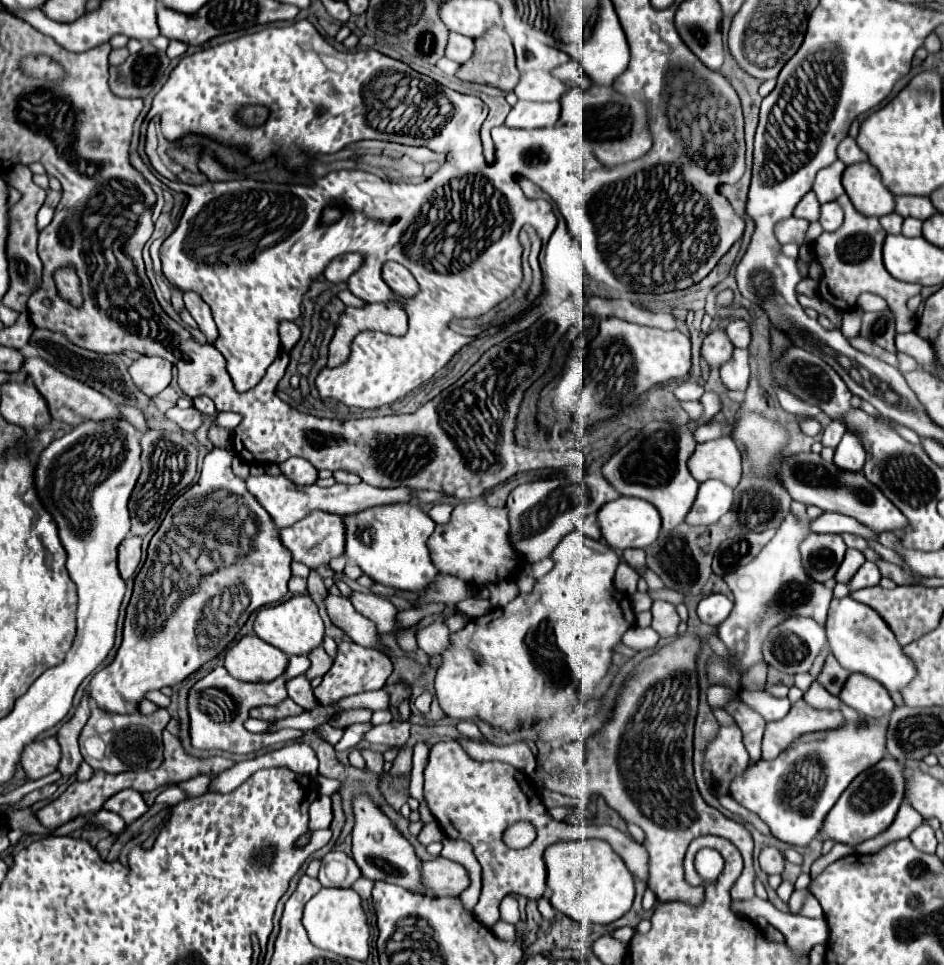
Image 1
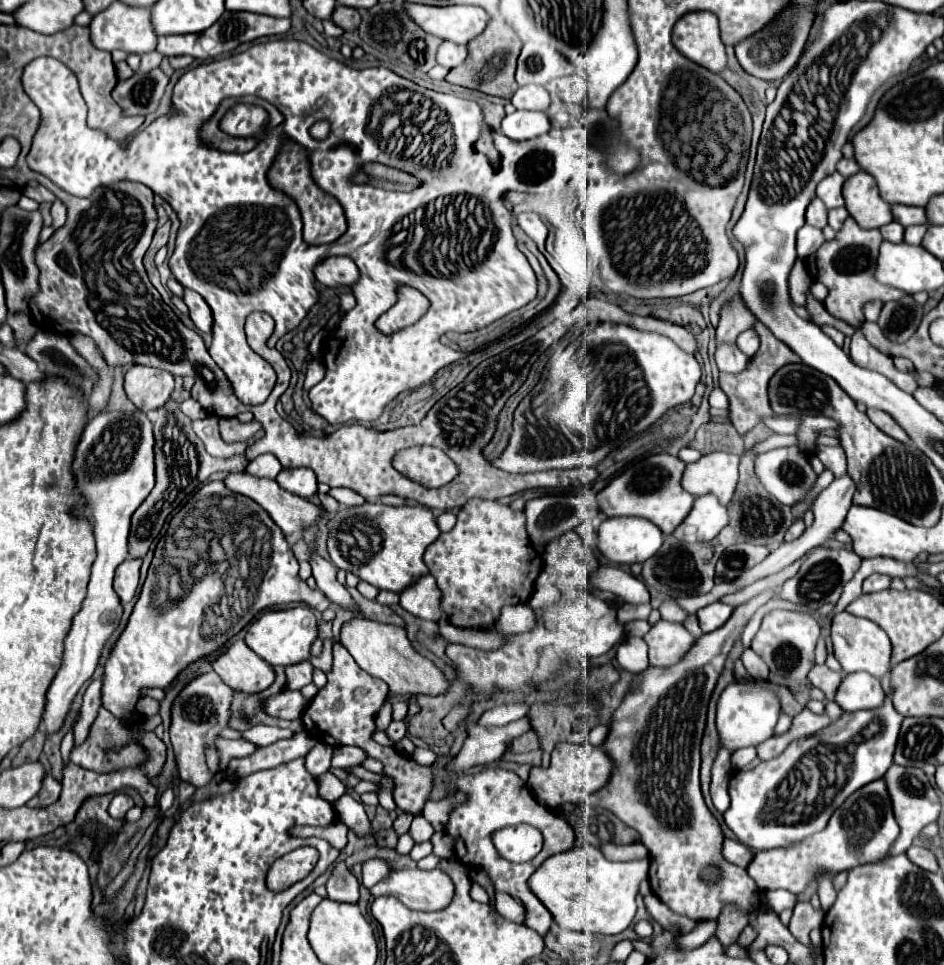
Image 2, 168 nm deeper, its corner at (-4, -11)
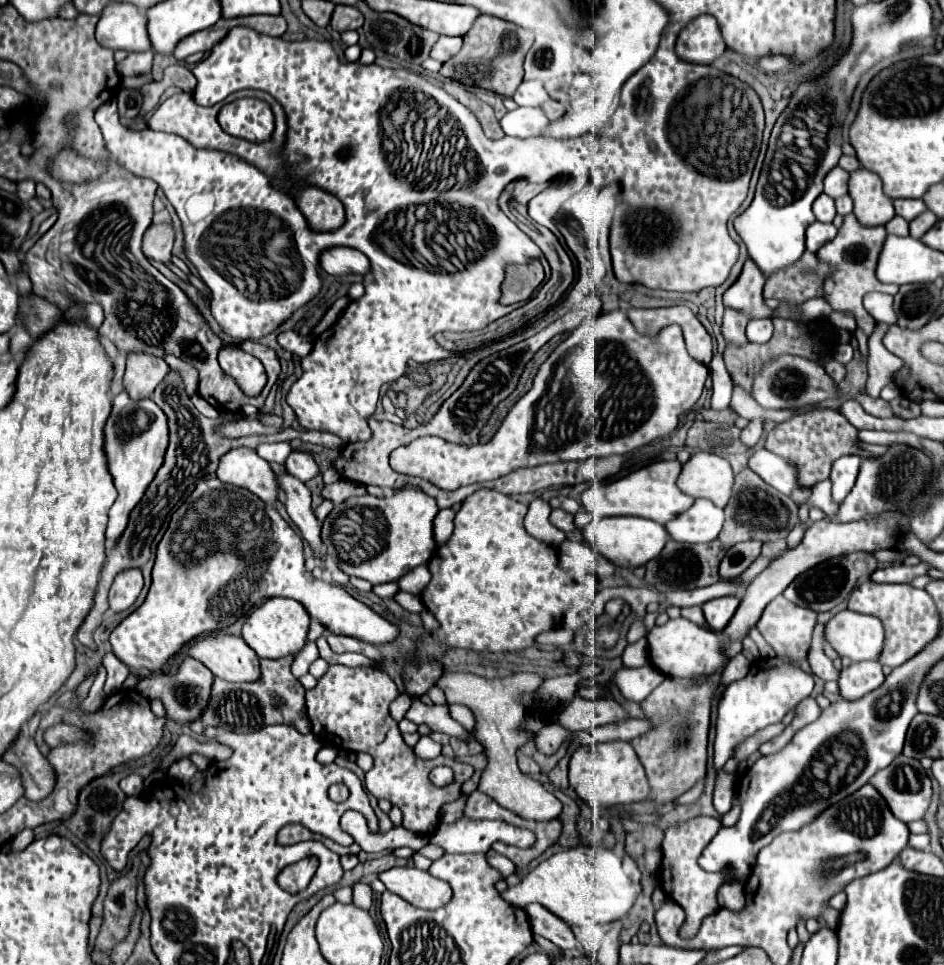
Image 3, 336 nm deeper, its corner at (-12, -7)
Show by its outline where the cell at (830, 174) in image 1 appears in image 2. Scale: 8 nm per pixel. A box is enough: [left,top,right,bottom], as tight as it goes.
[817,172,845,210]

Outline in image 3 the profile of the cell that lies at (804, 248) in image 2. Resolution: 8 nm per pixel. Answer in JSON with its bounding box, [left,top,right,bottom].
[807,222,837,252]

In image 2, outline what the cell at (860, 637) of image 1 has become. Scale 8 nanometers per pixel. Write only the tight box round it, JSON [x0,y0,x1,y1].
[831,612,891,680]

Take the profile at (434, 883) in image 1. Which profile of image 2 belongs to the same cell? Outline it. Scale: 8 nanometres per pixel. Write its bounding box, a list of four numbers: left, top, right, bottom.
[371,870,455,910]

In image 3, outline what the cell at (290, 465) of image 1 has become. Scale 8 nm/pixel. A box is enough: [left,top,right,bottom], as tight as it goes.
[285,450,319,482]

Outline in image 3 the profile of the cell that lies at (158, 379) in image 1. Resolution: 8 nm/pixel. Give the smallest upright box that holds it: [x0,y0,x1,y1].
[123,352,169,400]

